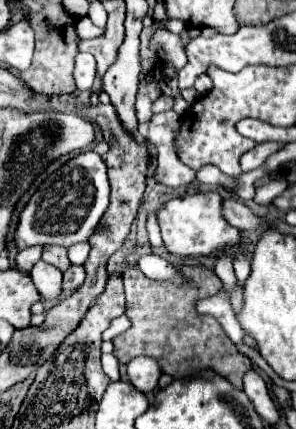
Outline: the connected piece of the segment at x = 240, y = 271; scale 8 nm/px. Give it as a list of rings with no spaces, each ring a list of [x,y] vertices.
[[[238,251],[236,259],[234,259],[234,271],[236,271],[236,277],[238,277],[240,283],[244,283],[244,281],[248,279],[248,275],[250,275],[250,263],[248,263],[248,259],[244,257],[242,251]]]

